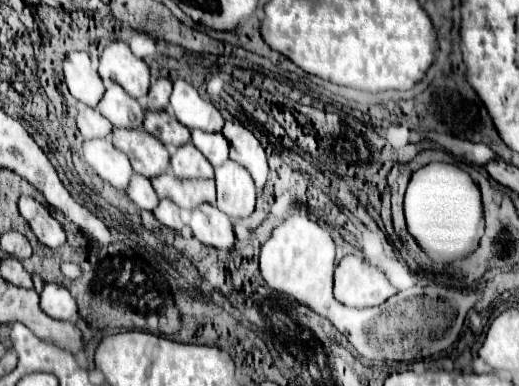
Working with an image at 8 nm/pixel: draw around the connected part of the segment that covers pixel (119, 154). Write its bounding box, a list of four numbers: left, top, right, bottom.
[83,137,131,191]

